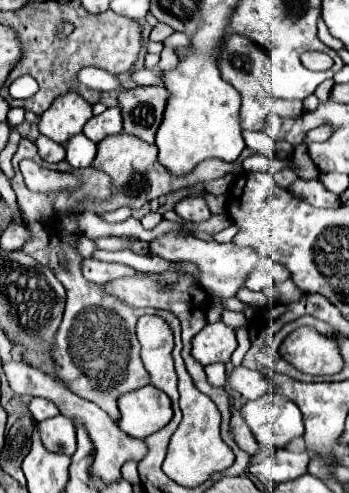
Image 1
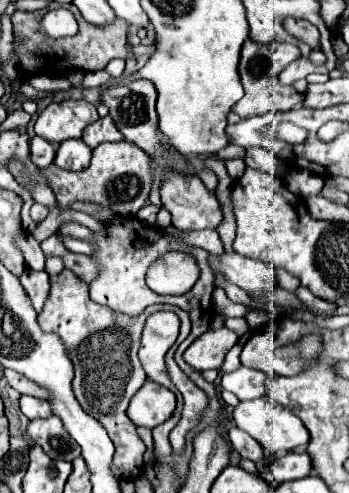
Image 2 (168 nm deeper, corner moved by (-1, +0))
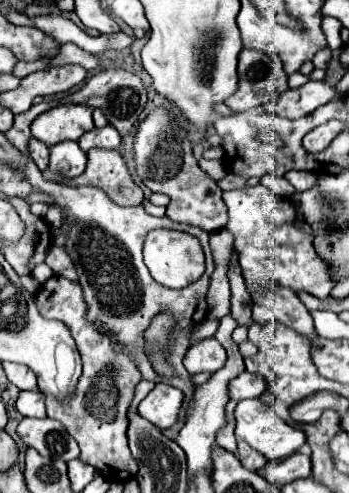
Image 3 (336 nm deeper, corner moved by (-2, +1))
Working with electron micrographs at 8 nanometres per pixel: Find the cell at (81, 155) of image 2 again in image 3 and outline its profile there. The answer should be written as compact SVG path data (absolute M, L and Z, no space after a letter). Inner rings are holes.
M63 141L51 147L49 171L57 171L63 177L77 177L87 167L87 153L81 151L77 141Z

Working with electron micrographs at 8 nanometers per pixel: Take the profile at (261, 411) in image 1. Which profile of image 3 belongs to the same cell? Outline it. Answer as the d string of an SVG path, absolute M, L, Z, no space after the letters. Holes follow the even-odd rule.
M259 397L239 401L239 405L235 407L235 421L237 421L235 435L245 439L253 449L261 451L269 461L289 457L307 441L307 435L299 427L293 427L285 423L281 417L277 417L275 411L267 403L263 403Z

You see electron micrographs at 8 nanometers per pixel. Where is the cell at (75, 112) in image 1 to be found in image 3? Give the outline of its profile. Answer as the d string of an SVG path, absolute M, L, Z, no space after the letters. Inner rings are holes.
M61 103L45 111L31 125L33 137L43 141L47 147L67 139L77 141L85 131L91 129L93 129L93 107L75 103Z

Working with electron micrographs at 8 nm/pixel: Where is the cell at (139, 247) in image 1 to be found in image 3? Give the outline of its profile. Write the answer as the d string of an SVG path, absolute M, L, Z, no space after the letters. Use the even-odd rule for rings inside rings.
M53 205L53 207L47 211L45 221L47 221L51 227L61 227L61 225L63 225L63 221L65 221L63 209L61 209L61 207L57 207L57 205Z

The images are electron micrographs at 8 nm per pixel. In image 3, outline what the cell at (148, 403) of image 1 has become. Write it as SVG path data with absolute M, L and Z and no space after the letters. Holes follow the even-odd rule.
M157 383L151 393L139 403L137 411L141 417L149 419L155 427L167 429L177 423L177 413L183 401L183 393L171 385Z

